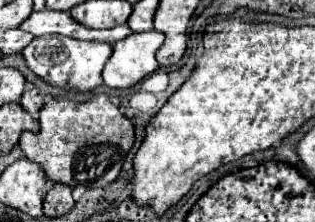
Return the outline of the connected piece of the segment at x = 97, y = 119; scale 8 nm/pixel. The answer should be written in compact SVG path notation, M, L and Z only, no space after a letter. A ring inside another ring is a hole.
M94 95L90 101L76 103L70 99L52 99L52 103L44 105L40 111L40 133L24 133L20 137L20 147L26 159L38 163L52 183L64 183L68 187L84 185L84 187L104 187L112 183L124 163L124 157L134 145L134 125L130 119L122 115L122 111L110 103L106 95Z

